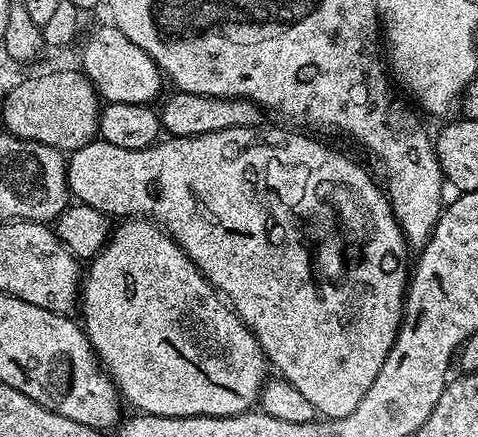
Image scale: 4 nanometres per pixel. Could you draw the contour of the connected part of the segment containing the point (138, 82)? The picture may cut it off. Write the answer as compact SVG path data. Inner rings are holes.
M115 26L97 28L89 37L84 37L85 45L81 48L80 71L84 72L92 84L97 88L97 95L102 101L114 104L115 102L131 102L132 104L152 105L157 95L160 97L163 77L157 69L157 64L147 53L139 50L123 30Z

